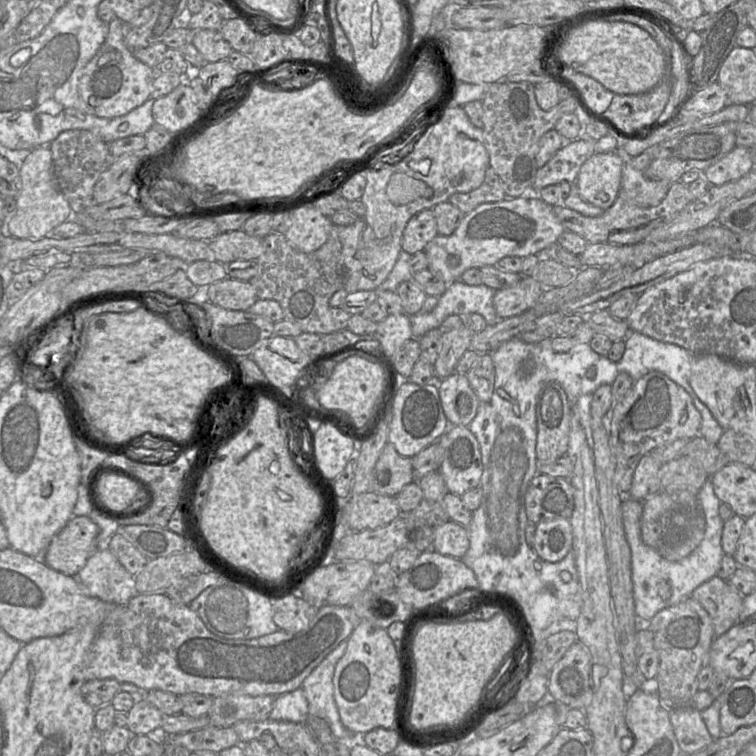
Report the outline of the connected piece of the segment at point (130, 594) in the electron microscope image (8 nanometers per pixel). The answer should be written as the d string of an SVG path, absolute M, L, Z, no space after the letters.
M100 546L97 551L87 560L85 566L83 567L83 569L76 575L76 576L71 576L74 578L77 578L78 582L81 584L82 587L84 587L88 593L92 596L92 597L96 597L106 603L112 603L112 604L117 604L119 606L125 606L126 604L128 604L128 602L136 595L136 584L135 584L135 578L133 575L131 575L122 565L121 563L118 561L118 559L116 558L116 556L105 546Z

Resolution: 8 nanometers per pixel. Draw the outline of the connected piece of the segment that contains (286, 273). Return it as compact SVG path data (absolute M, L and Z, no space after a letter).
M333 223L326 242L318 249L304 253L293 248L282 233L270 232L263 240L263 253L257 258L257 274L249 280L257 292L257 299L277 301L284 313L284 319L297 324L302 332L326 335L347 328L351 314L341 307L331 307L329 301L335 292L343 288L345 265L342 258L342 244L338 237L338 227Z

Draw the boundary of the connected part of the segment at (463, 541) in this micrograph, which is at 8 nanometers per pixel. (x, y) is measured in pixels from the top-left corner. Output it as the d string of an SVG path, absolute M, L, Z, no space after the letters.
M448 520L434 528L432 549L436 552L462 559L469 548L467 528Z

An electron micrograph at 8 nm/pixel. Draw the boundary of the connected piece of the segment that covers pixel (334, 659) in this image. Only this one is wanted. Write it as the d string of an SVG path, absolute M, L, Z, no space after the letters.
M343 640L306 677L301 686L308 702L309 715L324 719L336 740L353 734L341 722L333 686L336 664L344 655L347 645L348 640Z

